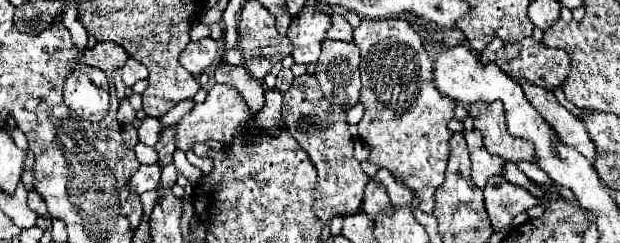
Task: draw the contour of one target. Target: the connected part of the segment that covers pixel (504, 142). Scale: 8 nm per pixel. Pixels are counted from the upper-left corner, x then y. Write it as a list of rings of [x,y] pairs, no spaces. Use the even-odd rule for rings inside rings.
[[[474,103],[468,109],[468,115],[474,119],[474,129],[484,137],[484,145],[492,155],[502,157],[504,161],[532,161],[534,145],[530,141],[512,137],[506,131],[504,107],[496,103]]]

